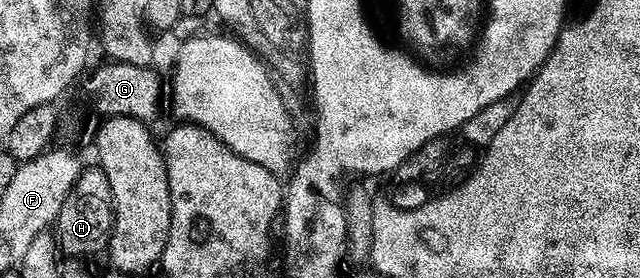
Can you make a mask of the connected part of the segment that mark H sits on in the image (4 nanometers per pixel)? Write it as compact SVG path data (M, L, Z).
M92 166L82 170L57 214L57 245L60 254L65 257L90 257L96 251L104 252L109 245L109 235L113 232L111 185L107 185L107 177L101 172L100 166Z

